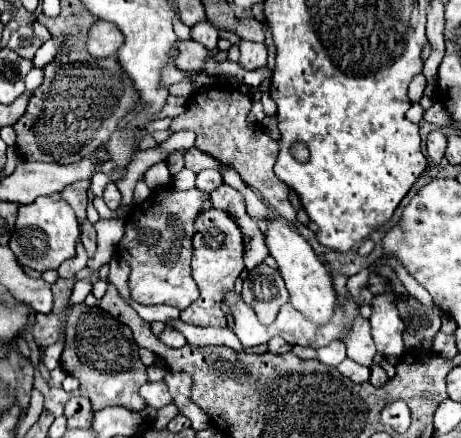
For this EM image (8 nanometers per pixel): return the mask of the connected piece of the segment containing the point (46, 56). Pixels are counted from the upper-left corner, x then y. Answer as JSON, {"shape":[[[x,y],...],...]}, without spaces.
{"shape":[[[48,40],[46,44],[42,44],[42,46],[38,48],[38,52],[34,54],[34,58],[32,58],[34,68],[42,68],[42,64],[48,64],[48,62],[56,56],[58,44],[60,44],[60,42],[56,42],[56,40]]]}

